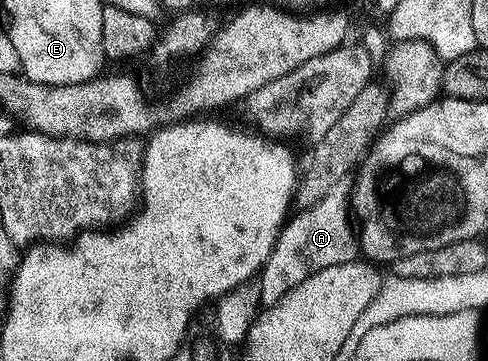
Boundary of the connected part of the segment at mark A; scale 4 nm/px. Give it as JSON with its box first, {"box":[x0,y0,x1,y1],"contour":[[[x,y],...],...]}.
{"box":[256,184,359,308],"contour":[[[339,184],[328,188],[316,204],[299,209],[299,214],[295,213],[282,227],[282,233],[278,235],[278,243],[274,245],[274,251],[270,253],[270,259],[260,271],[262,283],[256,287],[257,301],[263,307],[269,308],[284,300],[290,292],[296,289],[301,282],[308,280],[313,274],[320,273],[324,269],[330,269],[336,264],[353,262],[359,257],[358,240],[355,229],[352,227],[350,210],[350,186]]]}

